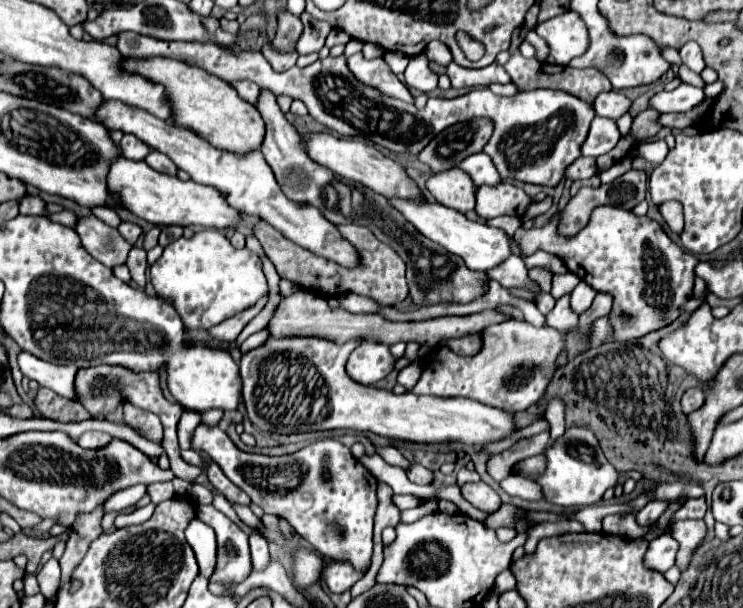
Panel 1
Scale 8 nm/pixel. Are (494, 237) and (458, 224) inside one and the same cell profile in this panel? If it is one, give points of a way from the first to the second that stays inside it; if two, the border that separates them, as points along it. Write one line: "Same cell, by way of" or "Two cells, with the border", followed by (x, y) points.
Same cell, by way of (475, 232)

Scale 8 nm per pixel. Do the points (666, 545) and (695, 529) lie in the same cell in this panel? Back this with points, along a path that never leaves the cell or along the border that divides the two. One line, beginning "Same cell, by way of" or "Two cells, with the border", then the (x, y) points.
Two cells, with the border (668, 530), (670, 531), (670, 534), (678, 541), (679, 544), (676, 565)

